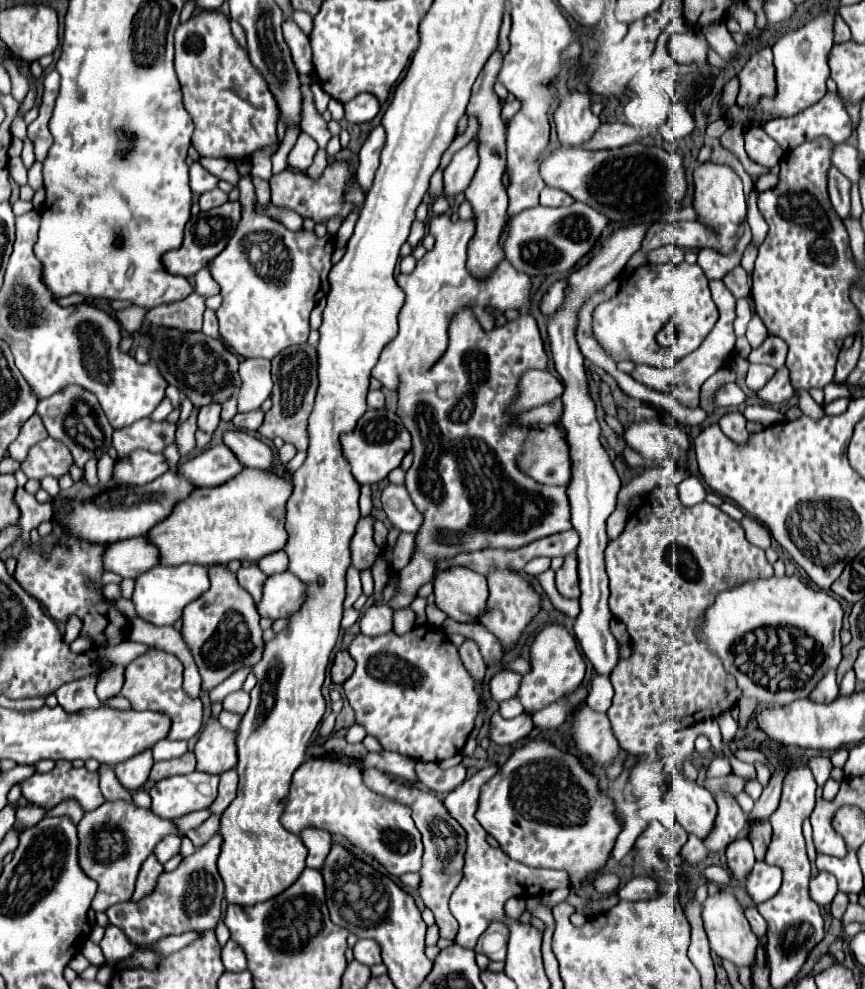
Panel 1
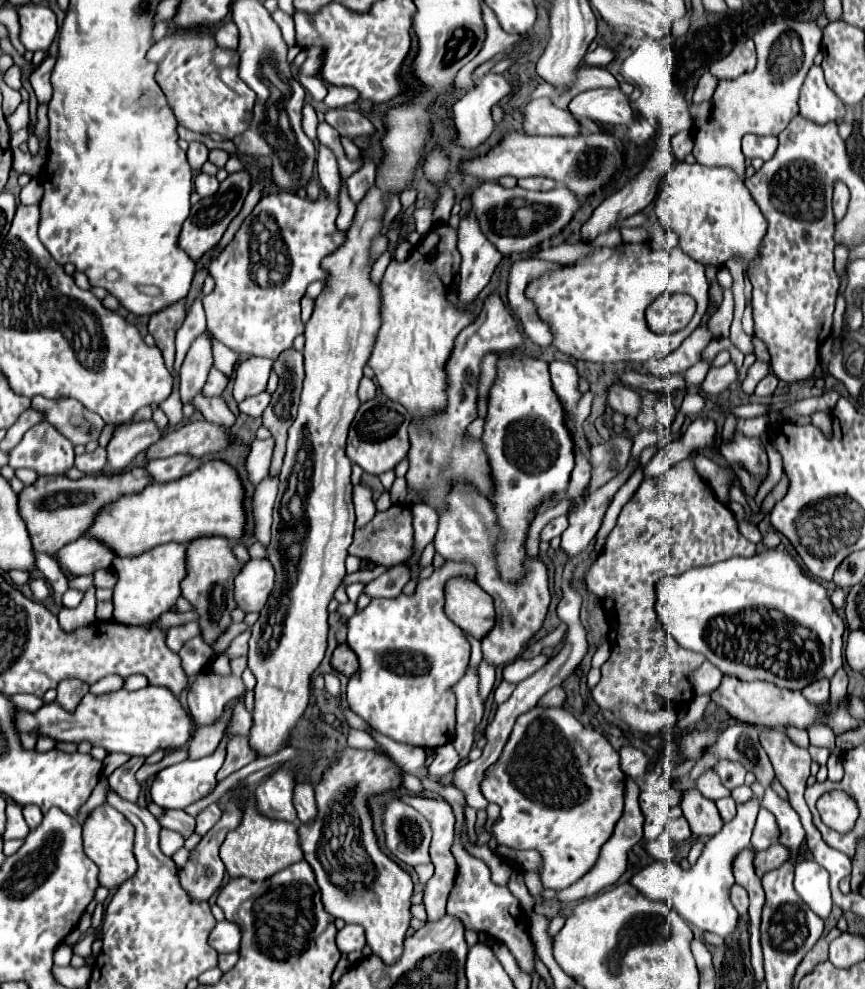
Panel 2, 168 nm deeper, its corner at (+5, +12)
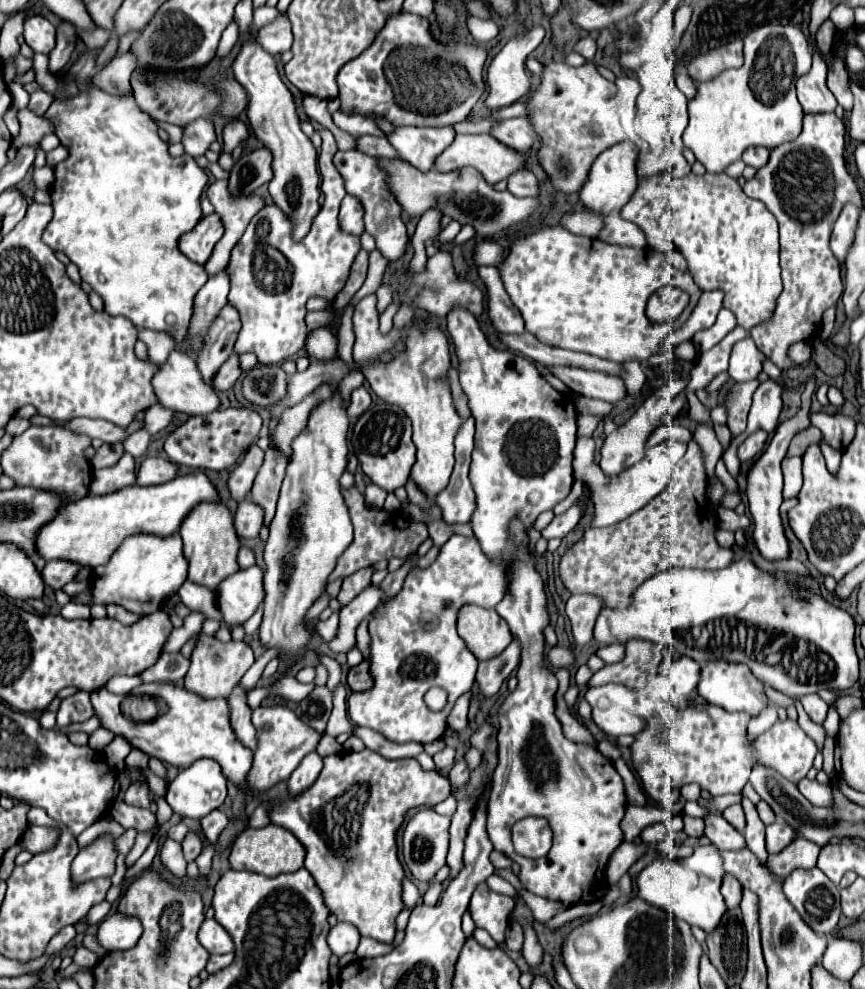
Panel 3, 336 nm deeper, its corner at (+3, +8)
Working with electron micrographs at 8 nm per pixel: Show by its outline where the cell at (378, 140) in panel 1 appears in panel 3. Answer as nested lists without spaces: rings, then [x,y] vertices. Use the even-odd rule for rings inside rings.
[[[354,195],[344,197],[342,207],[340,207],[340,221],[342,221],[342,229],[346,229],[354,235],[362,235],[362,231],[364,231],[364,207]]]

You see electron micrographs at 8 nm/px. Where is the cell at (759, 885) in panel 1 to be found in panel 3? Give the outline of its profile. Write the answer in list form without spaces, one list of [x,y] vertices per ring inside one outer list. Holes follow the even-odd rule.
[[[800,837],[800,839],[794,839],[788,847],[784,847],[784,851],[770,855],[768,867],[778,877],[788,877],[798,867],[804,867],[804,869],[816,867],[818,853],[820,853],[820,847],[816,843],[810,843],[808,839]]]

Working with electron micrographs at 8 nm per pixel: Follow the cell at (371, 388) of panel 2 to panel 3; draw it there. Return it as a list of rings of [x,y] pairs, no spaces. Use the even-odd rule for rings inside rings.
[[[358,387],[352,391],[352,403],[348,407],[348,415],[350,419],[358,419],[368,407],[370,407],[372,399],[370,399],[370,393],[366,387]]]

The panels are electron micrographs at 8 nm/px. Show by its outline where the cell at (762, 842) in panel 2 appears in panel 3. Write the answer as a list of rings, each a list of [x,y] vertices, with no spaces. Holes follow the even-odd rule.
[[[776,821],[766,827],[766,849],[768,853],[782,851],[790,841],[794,841],[794,831],[784,821]]]

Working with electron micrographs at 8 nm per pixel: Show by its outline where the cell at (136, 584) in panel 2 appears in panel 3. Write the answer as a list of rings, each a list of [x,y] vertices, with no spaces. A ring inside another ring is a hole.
[[[136,535],[118,547],[108,565],[94,569],[92,605],[116,603],[130,613],[146,617],[154,611],[160,611],[164,599],[172,597],[184,581],[186,559],[182,555],[182,539],[178,535],[172,535],[170,539],[158,539],[156,535]]]

